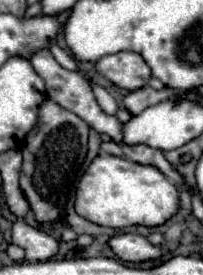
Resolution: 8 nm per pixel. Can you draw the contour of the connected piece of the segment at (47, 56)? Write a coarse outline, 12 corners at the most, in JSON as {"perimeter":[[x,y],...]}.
{"perimeter":[[48,48],[30,62],[48,98],[96,132],[122,140],[120,120],[98,106],[84,74],[62,68]]}

